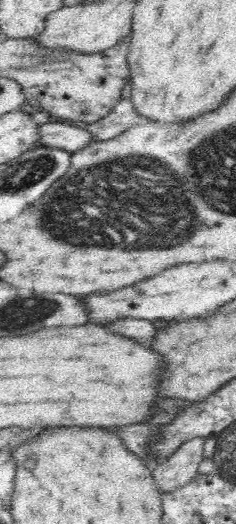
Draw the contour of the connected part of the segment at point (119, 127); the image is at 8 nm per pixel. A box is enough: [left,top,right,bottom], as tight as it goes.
[83,98,142,142]

